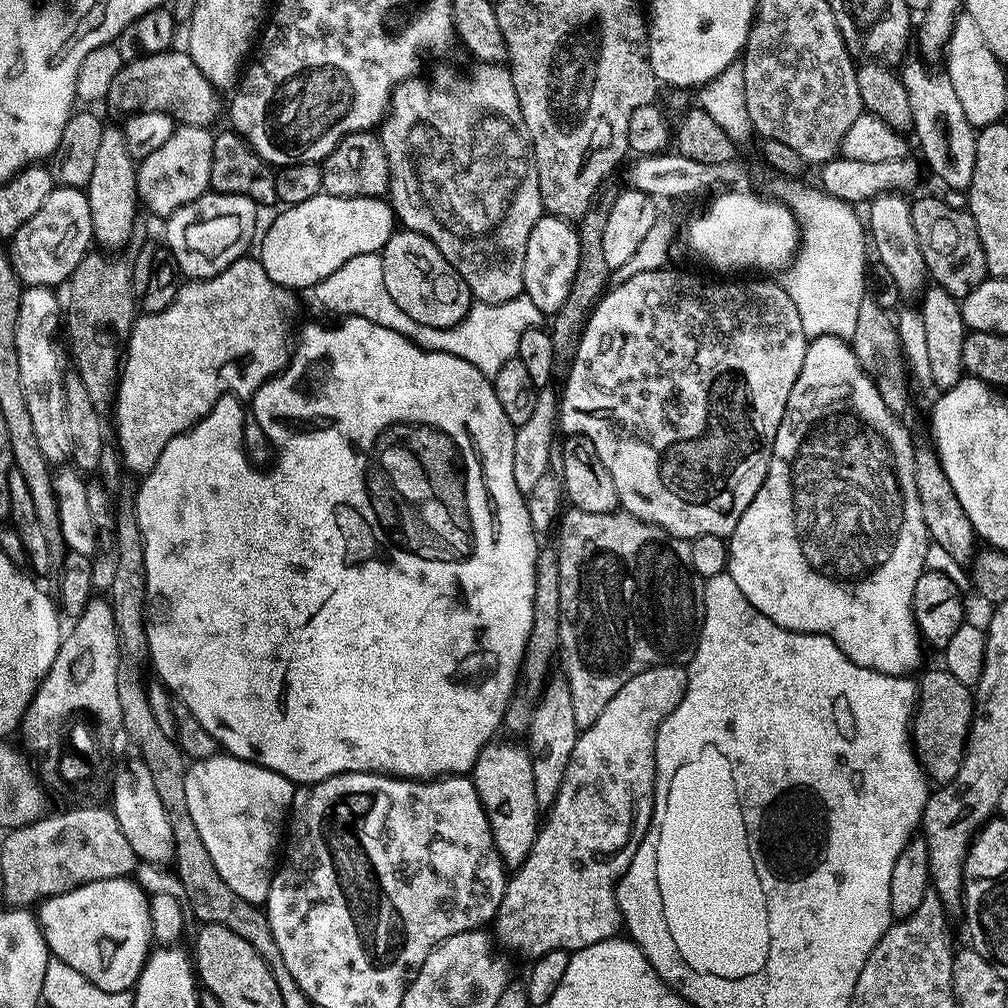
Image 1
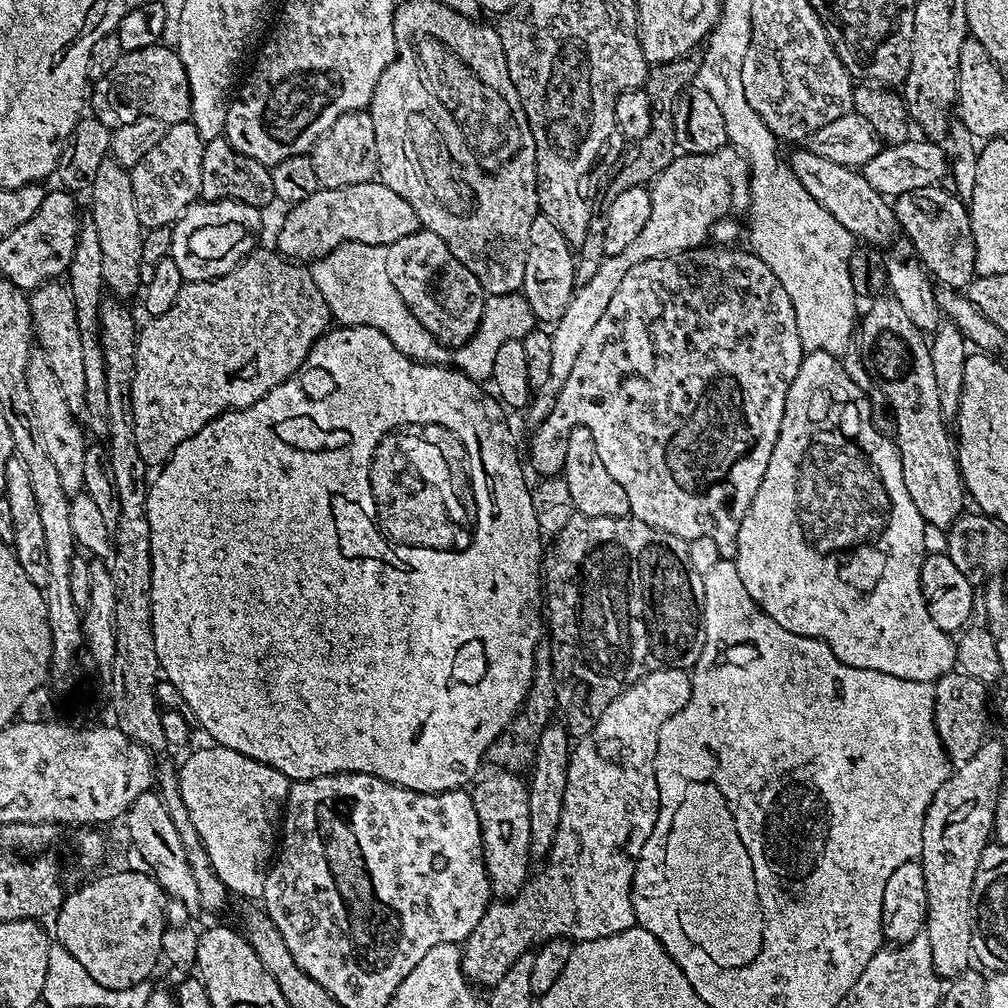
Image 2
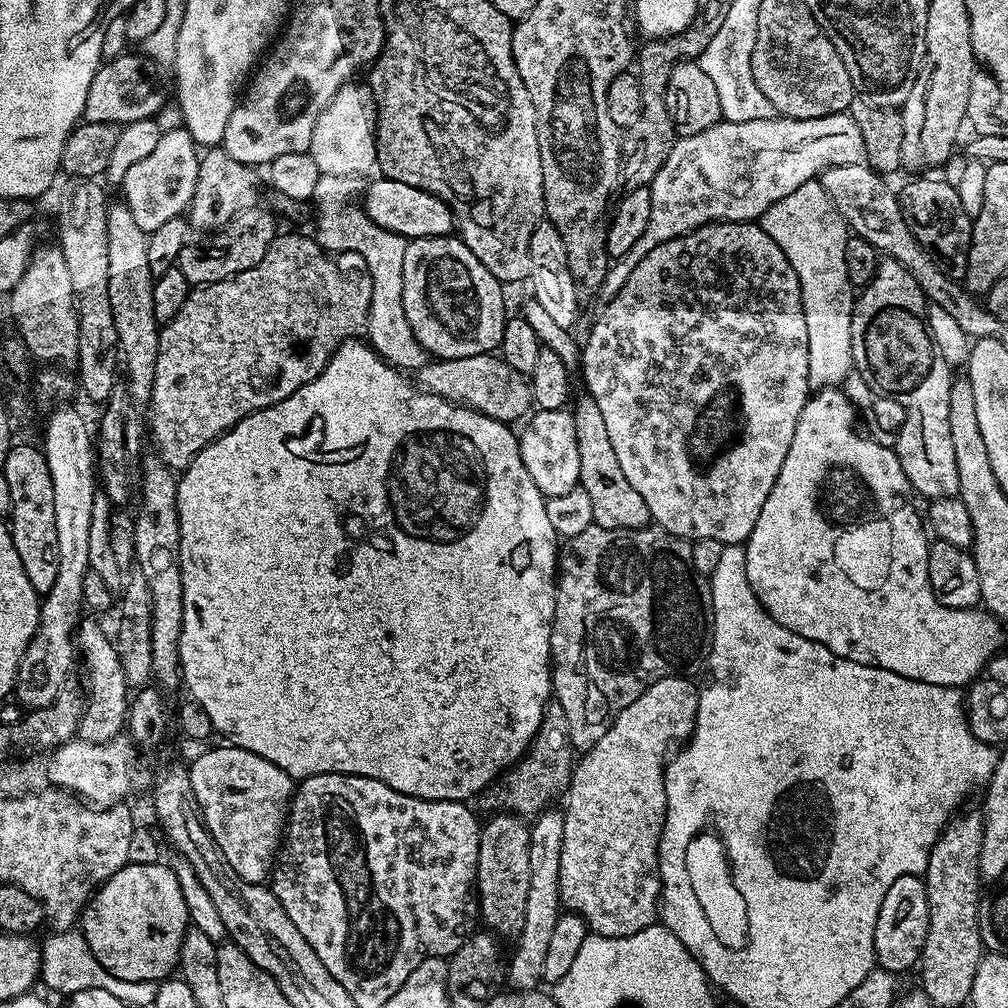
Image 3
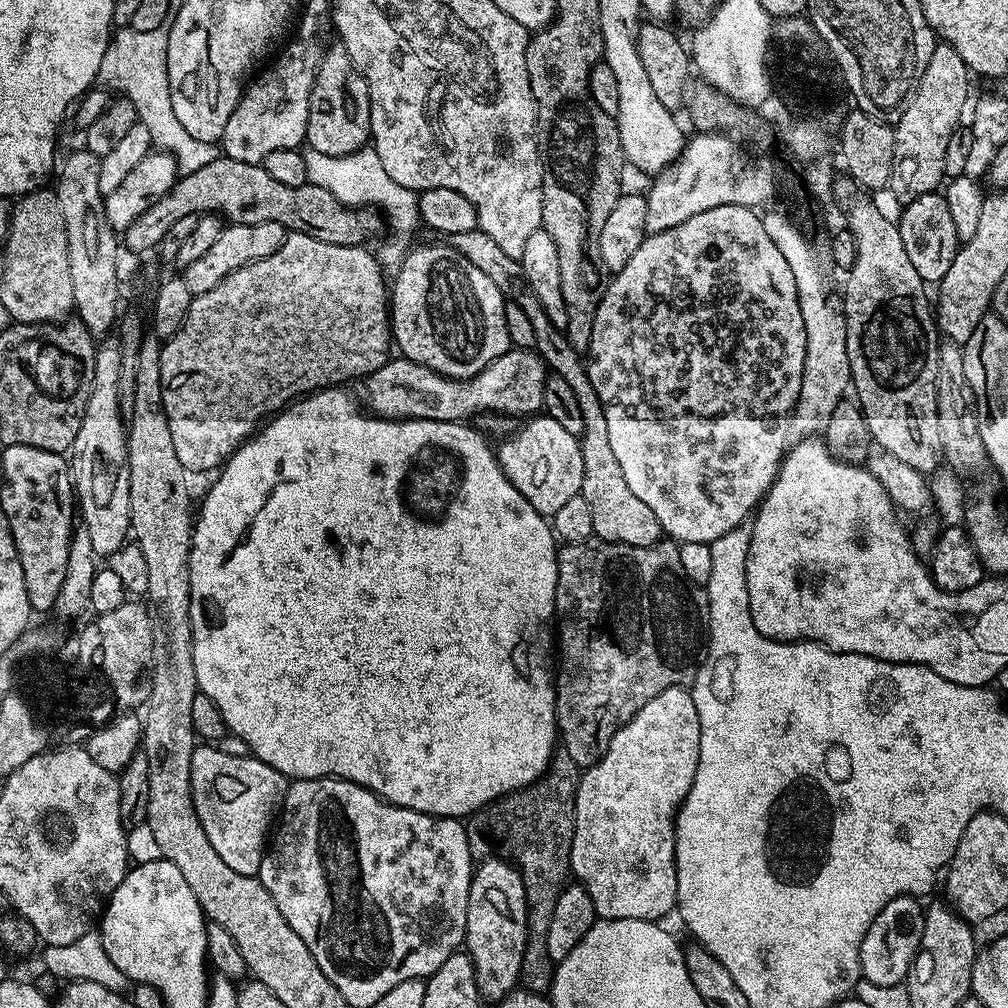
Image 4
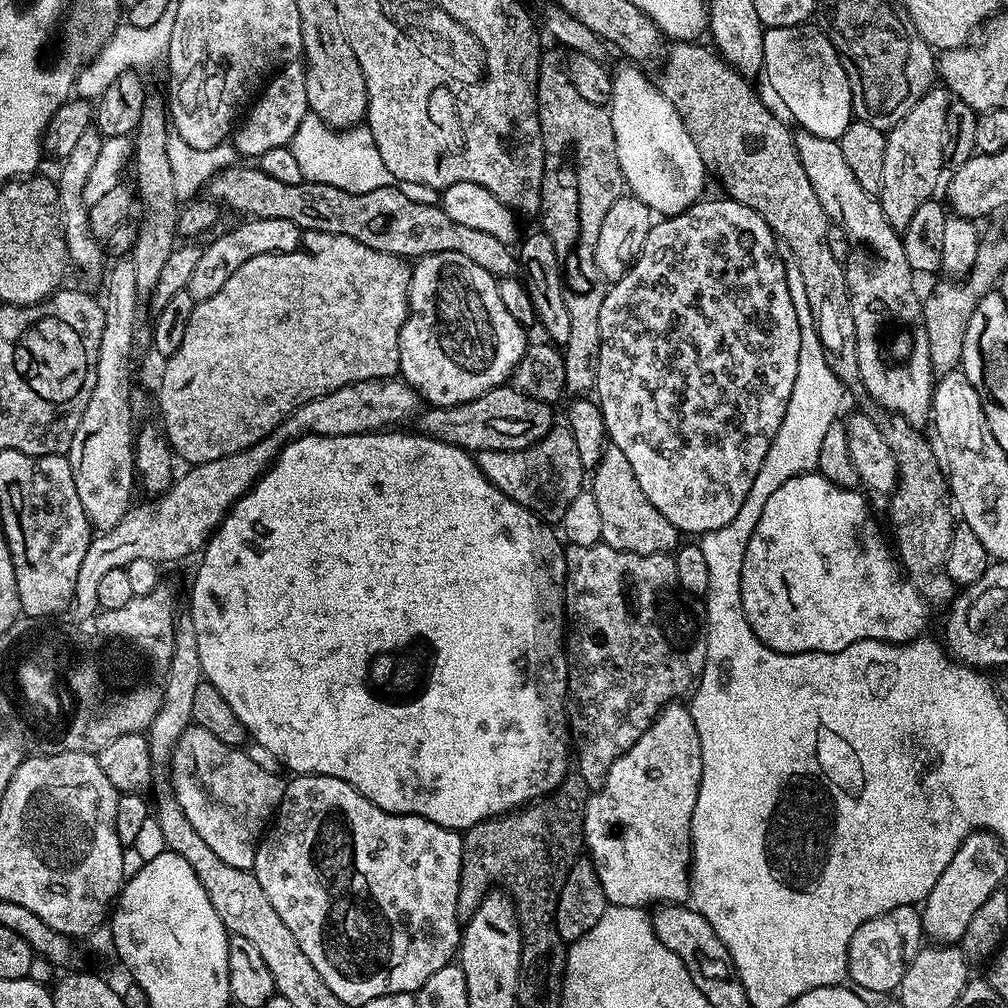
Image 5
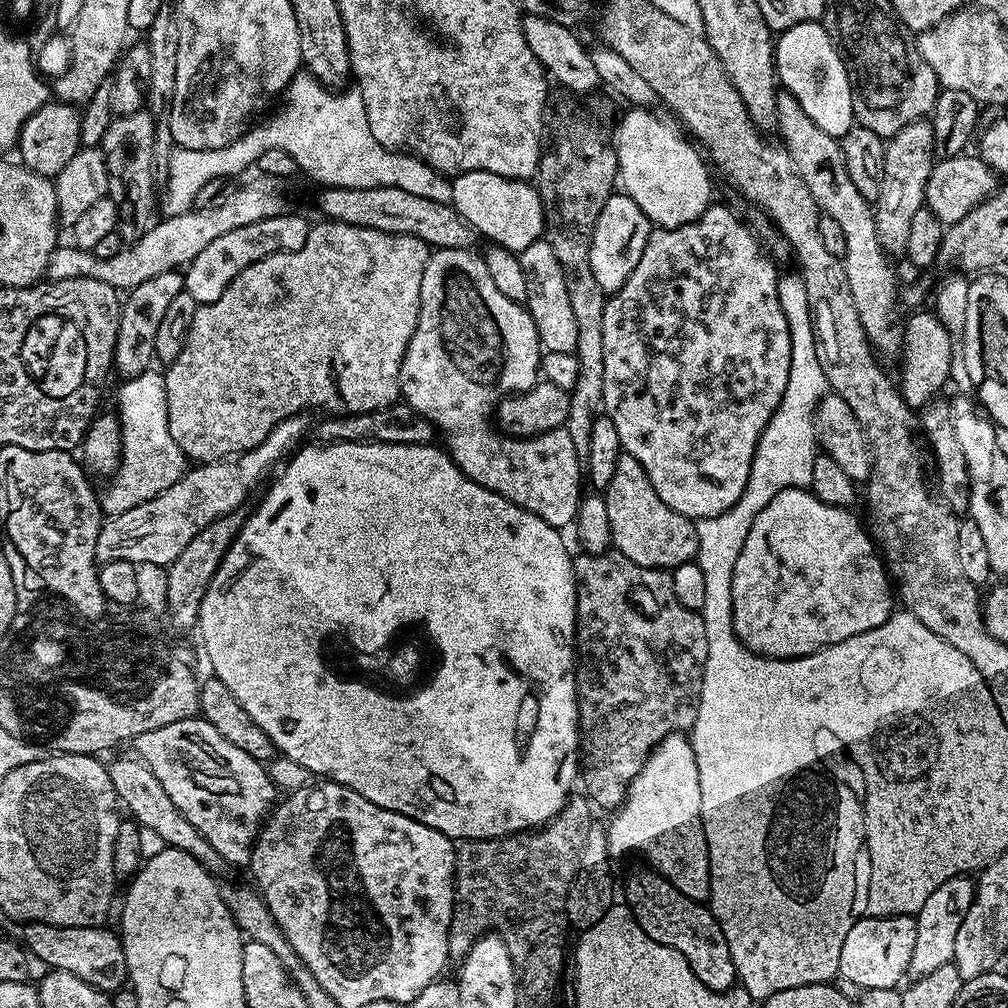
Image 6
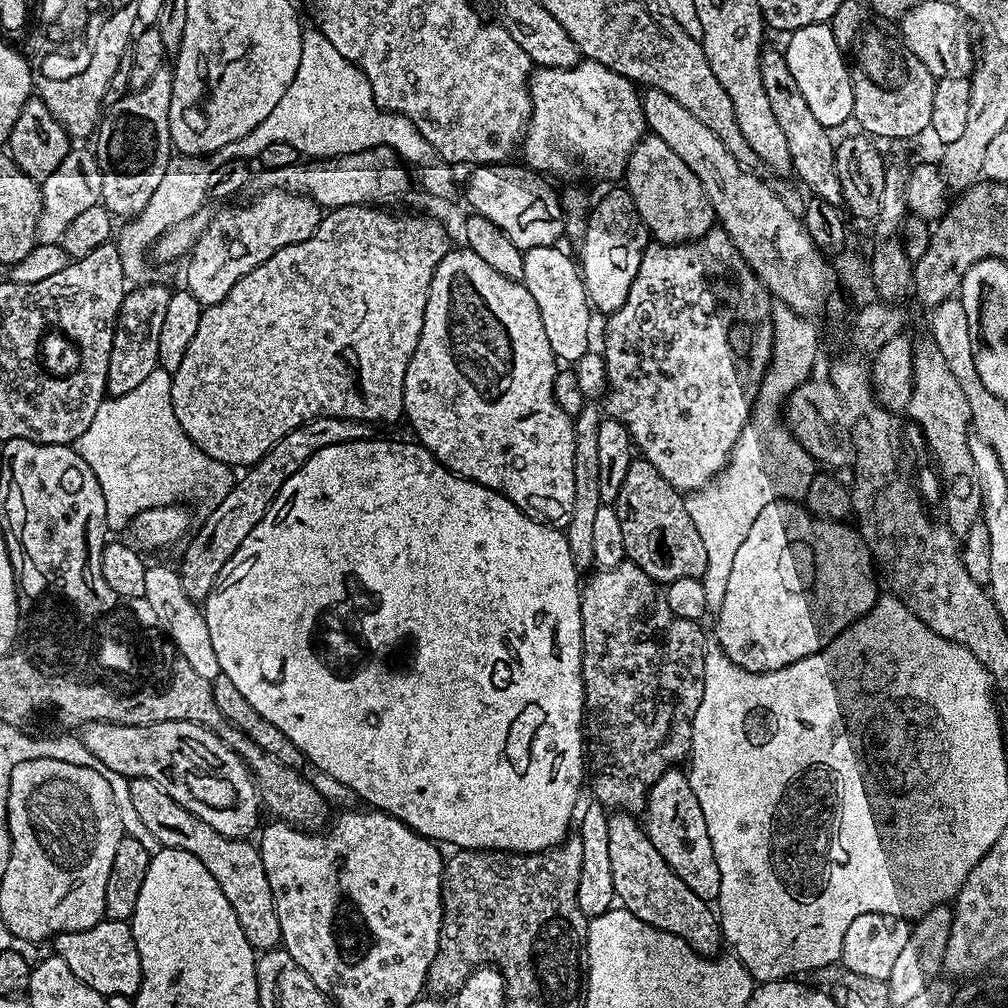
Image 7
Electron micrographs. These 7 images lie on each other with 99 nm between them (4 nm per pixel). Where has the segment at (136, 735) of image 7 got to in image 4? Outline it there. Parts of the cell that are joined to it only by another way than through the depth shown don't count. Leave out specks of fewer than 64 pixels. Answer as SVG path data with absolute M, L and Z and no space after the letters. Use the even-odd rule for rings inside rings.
M198 746L192 752L190 786L202 830L206 830L210 846L218 850L218 858L238 874L257 875L266 851L266 837L284 802L286 777L253 755L235 757L213 746Z

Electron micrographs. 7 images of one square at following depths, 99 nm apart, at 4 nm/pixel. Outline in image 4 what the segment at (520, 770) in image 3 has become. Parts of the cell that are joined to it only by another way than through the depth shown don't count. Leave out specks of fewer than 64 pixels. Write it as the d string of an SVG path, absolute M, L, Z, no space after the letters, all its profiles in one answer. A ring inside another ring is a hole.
M553 759L550 770L539 780L473 812L466 824L473 853L488 852L492 844L501 844L506 851L512 852L511 859L524 878L524 894L528 897L528 944L524 947L522 984L529 992L544 994L552 986L554 963L546 946L548 919L570 876L576 785L581 775L581 769L572 760Z

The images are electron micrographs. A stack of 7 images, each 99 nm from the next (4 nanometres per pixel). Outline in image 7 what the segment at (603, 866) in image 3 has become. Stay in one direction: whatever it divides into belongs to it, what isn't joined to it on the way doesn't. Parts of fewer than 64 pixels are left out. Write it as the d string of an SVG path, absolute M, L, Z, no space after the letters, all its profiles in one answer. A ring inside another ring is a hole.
M679 767L671 768L648 793L648 806L642 823L648 833L650 842L658 849L658 854L686 882L698 898L709 902L720 899L720 875L718 862L714 858L714 846L710 846L710 834L706 830L706 818L702 818L702 806L694 798L687 775Z

